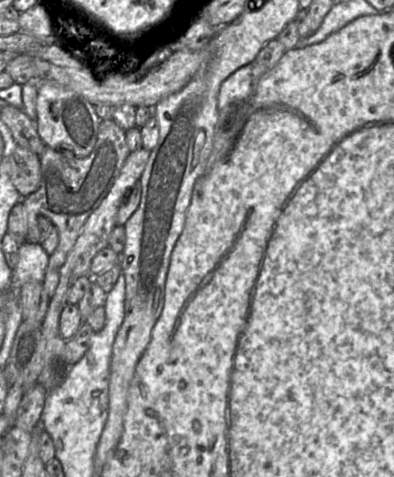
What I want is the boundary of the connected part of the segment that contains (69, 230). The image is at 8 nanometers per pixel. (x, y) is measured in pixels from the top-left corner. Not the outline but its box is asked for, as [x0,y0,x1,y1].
[21,119,129,298]

